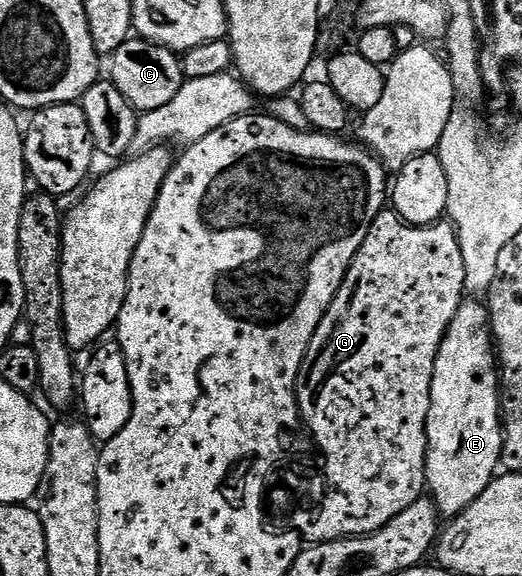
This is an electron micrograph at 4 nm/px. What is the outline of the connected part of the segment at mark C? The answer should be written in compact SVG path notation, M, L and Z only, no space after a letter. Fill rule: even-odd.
M131 39L124 42L115 53L109 54L110 73L109 80L128 99L128 103L139 114L156 111L156 107L164 107L164 103L172 103L176 91L180 91L184 80L182 63L179 54L165 49L155 41Z

